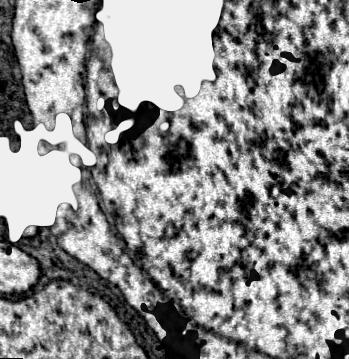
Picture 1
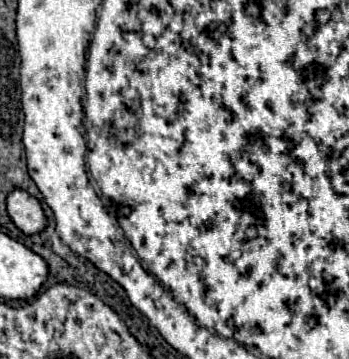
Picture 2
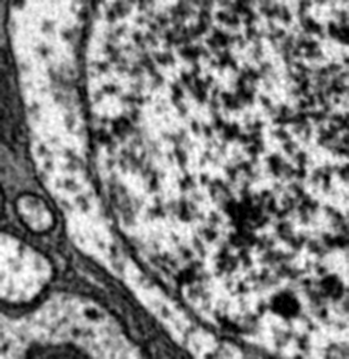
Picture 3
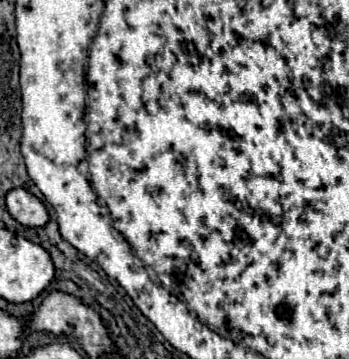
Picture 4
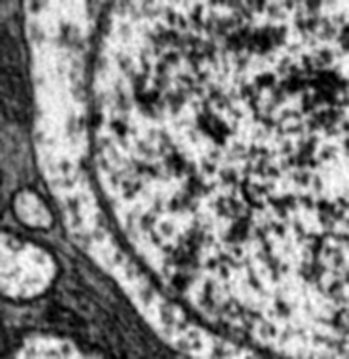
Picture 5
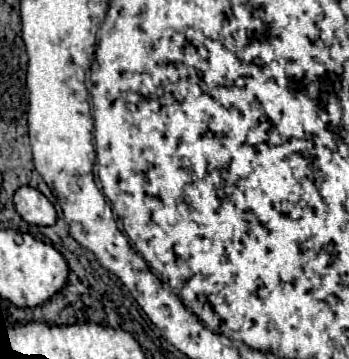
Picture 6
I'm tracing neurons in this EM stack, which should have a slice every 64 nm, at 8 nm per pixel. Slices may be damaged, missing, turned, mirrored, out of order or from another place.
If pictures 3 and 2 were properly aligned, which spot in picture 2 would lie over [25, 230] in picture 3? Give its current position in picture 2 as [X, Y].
[18, 228]

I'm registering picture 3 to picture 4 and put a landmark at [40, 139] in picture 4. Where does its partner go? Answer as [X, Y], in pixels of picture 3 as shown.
[48, 143]

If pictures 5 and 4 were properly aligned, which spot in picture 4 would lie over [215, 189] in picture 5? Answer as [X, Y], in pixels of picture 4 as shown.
[220, 194]

